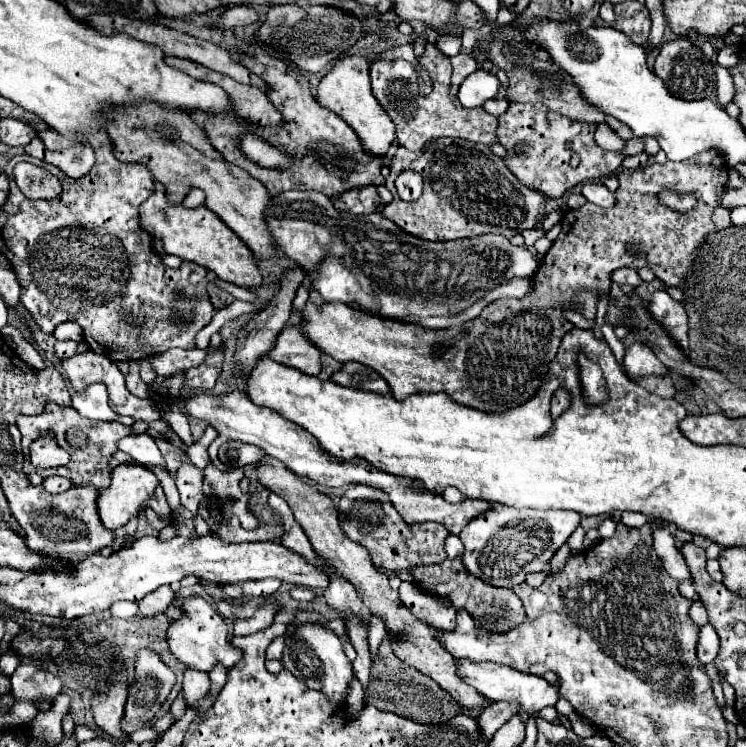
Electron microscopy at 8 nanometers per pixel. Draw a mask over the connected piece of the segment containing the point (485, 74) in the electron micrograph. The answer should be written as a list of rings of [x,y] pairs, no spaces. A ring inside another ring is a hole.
[[[476,70],[472,72],[462,84],[460,84],[460,90],[458,90],[458,100],[462,102],[462,106],[466,108],[476,108],[476,106],[482,106],[486,100],[494,98],[498,94],[498,88],[500,88],[500,80],[494,72],[488,72],[488,70]]]

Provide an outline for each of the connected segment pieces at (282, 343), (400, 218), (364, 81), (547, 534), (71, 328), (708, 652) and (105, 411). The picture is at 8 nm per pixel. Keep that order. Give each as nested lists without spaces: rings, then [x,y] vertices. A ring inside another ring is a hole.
[[[300,326],[284,328],[280,332],[280,336],[276,338],[276,344],[268,352],[268,356],[278,360],[280,364],[298,368],[304,374],[318,376],[320,370],[322,370],[322,364],[320,364],[322,350],[306,338],[306,334],[302,332]]]
[[[436,138],[436,140],[426,142],[424,148],[418,152],[398,146],[388,168],[390,168],[390,176],[386,178],[386,186],[394,194],[394,200],[384,206],[382,214],[386,214],[386,218],[390,218],[394,224],[398,224],[408,234],[414,234],[422,240],[446,242],[446,240],[458,240],[458,238],[472,238],[472,236],[488,234],[488,232],[512,238],[514,234],[518,234],[526,228],[536,228],[540,224],[540,218],[544,212],[544,202],[546,202],[544,194],[522,184],[508,170],[508,166],[504,164],[502,158],[498,158],[488,146],[482,146],[476,142],[466,142],[460,138]],[[408,168],[420,172],[424,178],[424,192],[414,202],[400,200],[400,196],[396,194],[396,188],[394,188],[394,178],[402,170],[408,170]]]
[[[368,52],[368,54],[354,54],[344,56],[334,62],[330,72],[320,80],[316,100],[320,106],[328,108],[330,112],[338,114],[348,126],[352,126],[362,138],[362,146],[368,150],[374,150],[374,154],[388,154],[390,144],[394,142],[394,122],[388,118],[388,114],[382,110],[378,100],[374,98],[370,86],[368,86],[368,66],[372,56],[380,56],[382,52]]]
[[[494,506],[490,514],[474,518],[462,532],[464,568],[490,586],[512,588],[524,582],[528,572],[540,572],[552,554],[580,526],[580,514],[572,510],[518,510]]]
[[[62,322],[54,330],[54,338],[56,340],[74,340],[74,342],[80,342],[82,340],[82,328],[78,326],[78,322]]]
[[[710,624],[700,628],[700,640],[696,650],[698,650],[698,660],[702,664],[710,664],[718,656],[718,634]]]
[[[94,382],[94,384],[88,384],[84,390],[74,392],[72,408],[76,408],[84,418],[90,418],[90,420],[119,421],[126,426],[131,426],[135,422],[131,417],[114,414],[110,410],[108,390],[104,382]]]

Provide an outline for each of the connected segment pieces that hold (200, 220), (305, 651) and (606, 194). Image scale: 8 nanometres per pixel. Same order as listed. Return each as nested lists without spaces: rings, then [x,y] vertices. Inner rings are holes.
[[[156,184],[156,194],[152,194],[142,204],[142,228],[150,230],[154,236],[162,238],[164,250],[182,260],[196,262],[208,270],[212,270],[218,278],[232,282],[244,288],[262,286],[262,274],[254,262],[248,246],[208,208],[200,206],[194,210],[186,210],[184,206],[170,206],[164,196],[164,186]]]
[[[300,612],[296,614],[294,622],[300,626],[292,636],[286,636],[286,648],[284,648],[284,668],[290,670],[296,678],[300,678],[306,686],[312,690],[320,690],[326,694],[326,698],[334,704],[346,704],[348,698],[348,686],[354,680],[352,662],[346,658],[342,650],[340,638],[324,628],[324,618],[318,612]]]
[[[600,182],[584,184],[584,186],[582,186],[582,194],[584,194],[584,198],[586,198],[588,202],[592,202],[592,204],[596,204],[596,206],[600,206],[600,208],[610,208],[610,206],[614,206],[614,202],[616,202],[614,194],[612,194],[604,184],[600,184]]]

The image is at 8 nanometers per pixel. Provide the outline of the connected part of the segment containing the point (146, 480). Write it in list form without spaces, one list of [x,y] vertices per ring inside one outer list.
[[[138,464],[116,466],[114,474],[112,474],[112,486],[108,490],[100,492],[100,496],[98,496],[98,512],[100,512],[104,526],[108,526],[110,530],[118,530],[118,528],[126,526],[132,518],[136,518],[140,514],[140,506],[154,496],[154,490],[158,486],[160,486],[158,476],[152,470],[148,470],[146,466],[138,466]]]

